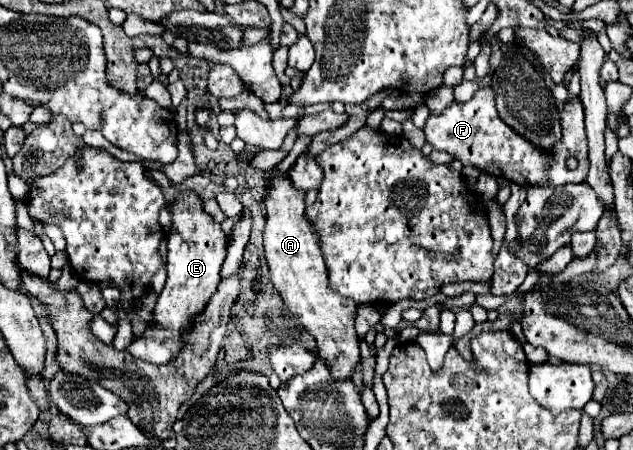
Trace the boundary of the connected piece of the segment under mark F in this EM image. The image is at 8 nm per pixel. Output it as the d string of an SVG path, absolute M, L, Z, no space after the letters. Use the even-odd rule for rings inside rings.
M482 88L468 102L454 102L442 114L432 114L426 120L424 134L426 142L432 144L434 150L448 152L452 158L460 160L464 166L474 166L482 172L488 172L496 178L504 178L508 182L520 186L564 186L570 182L584 182L588 174L588 146L584 132L584 106L580 100L558 102L558 118L562 126L562 138L548 150L540 146L532 146L530 140L516 134L496 110L494 90ZM576 158L578 168L568 170L566 160Z

